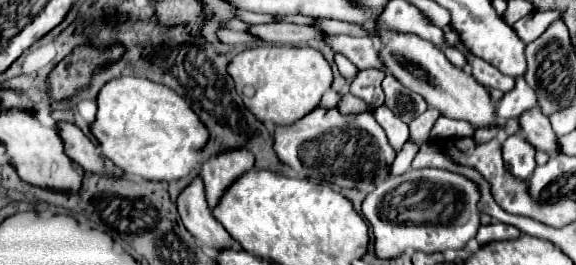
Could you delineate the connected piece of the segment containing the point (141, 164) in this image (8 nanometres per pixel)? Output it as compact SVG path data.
M123 76L105 84L97 96L99 112L91 126L99 140L101 154L129 176L153 182L175 182L197 166L197 154L211 134L191 106L175 90L145 80Z

